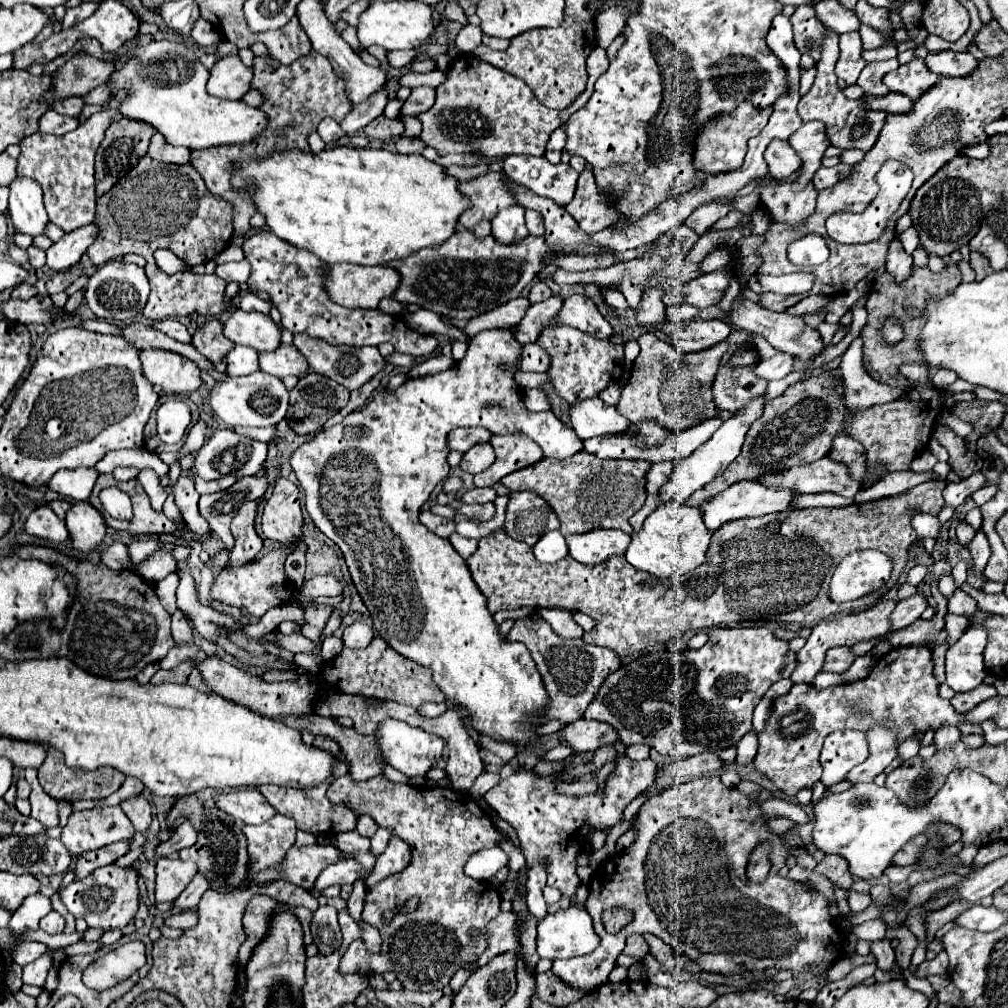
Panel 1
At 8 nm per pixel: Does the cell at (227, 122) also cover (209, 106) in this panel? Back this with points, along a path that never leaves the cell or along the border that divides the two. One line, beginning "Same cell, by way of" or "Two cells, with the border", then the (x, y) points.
Same cell, by way of (216, 114)

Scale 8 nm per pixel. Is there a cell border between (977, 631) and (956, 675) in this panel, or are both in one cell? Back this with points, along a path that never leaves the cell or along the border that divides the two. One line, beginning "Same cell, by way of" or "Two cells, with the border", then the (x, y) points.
Same cell, by way of (955, 657)

